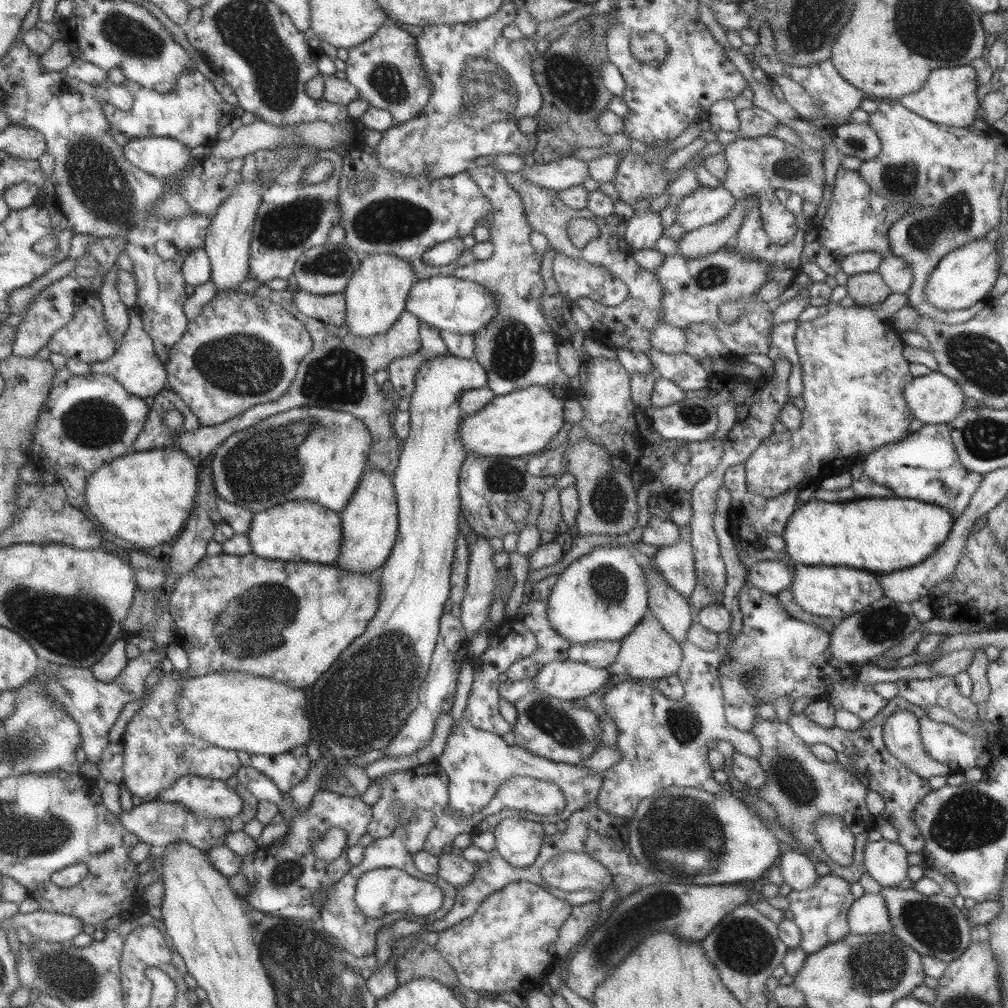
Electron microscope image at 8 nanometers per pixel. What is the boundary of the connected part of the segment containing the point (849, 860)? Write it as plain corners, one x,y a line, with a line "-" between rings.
822,816
813,829
823,852
833,862
840,866
850,866
853,863
856,836
840,816

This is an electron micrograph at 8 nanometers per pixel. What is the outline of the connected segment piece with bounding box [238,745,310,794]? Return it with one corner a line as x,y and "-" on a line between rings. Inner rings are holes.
300,745
276,756
255,755
238,751
240,762
268,776
284,794
306,779
310,770
307,745

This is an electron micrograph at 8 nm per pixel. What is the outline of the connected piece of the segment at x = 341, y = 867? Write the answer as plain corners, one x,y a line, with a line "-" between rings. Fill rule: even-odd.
319,789
308,809
303,812
297,812
299,808
295,802
291,804
286,799
278,802
277,806
289,826
285,836
268,848
268,856
271,858
256,858
254,854
244,857
241,871
230,877
228,882
255,910
281,918
296,918
319,924
321,916
316,906
318,891
338,882
351,869
351,864
344,854
331,862
315,858
314,844
323,838
324,833
332,826
338,826
346,831
350,846
358,845
372,821
372,808
368,807
361,797
343,796
327,789

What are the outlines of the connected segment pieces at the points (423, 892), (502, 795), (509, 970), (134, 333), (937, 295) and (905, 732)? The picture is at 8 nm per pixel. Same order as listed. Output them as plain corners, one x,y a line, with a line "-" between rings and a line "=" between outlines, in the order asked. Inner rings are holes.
376,868
364,872
356,884
355,901
359,910
372,919
382,919
386,914
401,912
415,916
429,916
442,906
444,891
433,882
410,876
401,868
=
516,776
497,789
496,795
484,810
488,810
488,816
511,809
522,811
524,814
548,817
563,813
565,807
565,797
555,783
=
512,881
488,895
475,914
440,931
436,950
453,966
462,986
483,994
516,991
525,997
530,990
541,990
549,966
557,962
556,939
572,907
542,886
=
130,307
129,316
129,330
126,332
122,343
116,347
113,356
108,358
108,361
94,362
91,365
91,373
96,376
104,374
116,378
116,381
120,382
130,394
138,396
138,398
155,397
162,389
169,386
165,362
161,362
159,356
156,355
154,342
147,331
144,330
138,312
=
986,237
976,238
964,246
948,252
944,258
940,259
928,277
928,282
924,287
925,300
934,309
945,312
971,308
978,302
987,300
998,279
1001,258
1002,254
996,248
996,244
989,242
=
908,710
894,712
883,724
883,742
886,752
898,757
921,779
934,776
948,777
954,771
946,764
934,760
922,746
920,722

